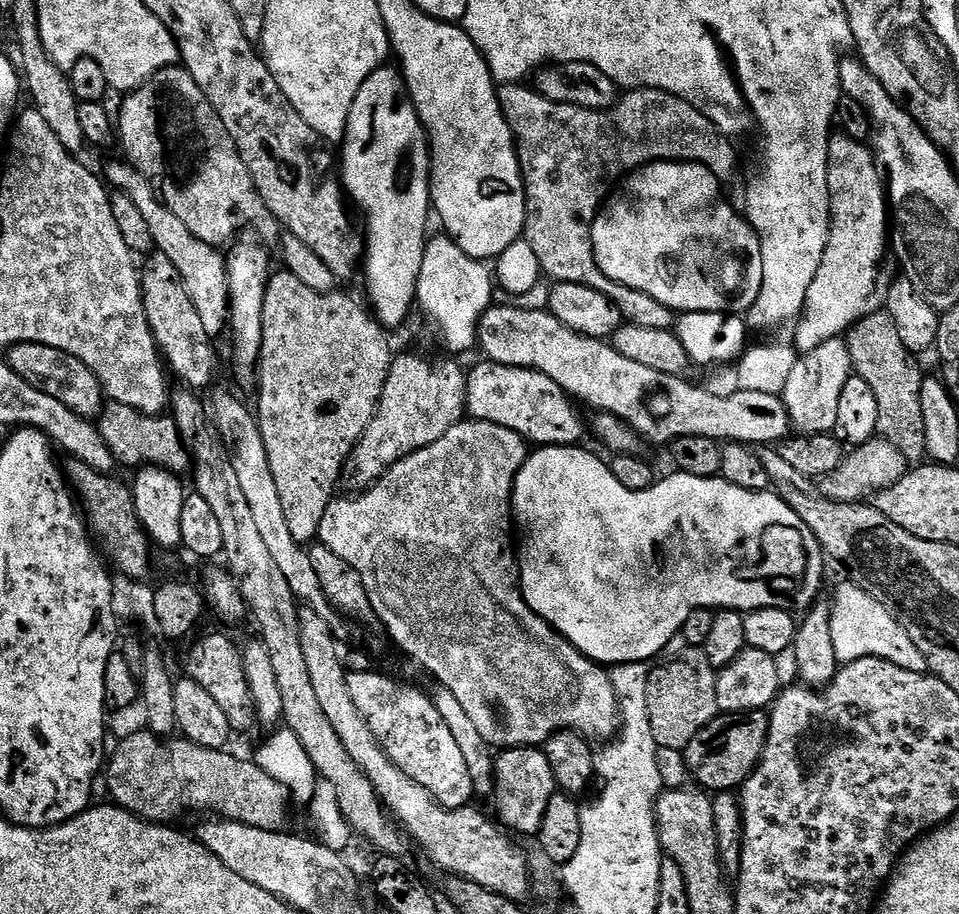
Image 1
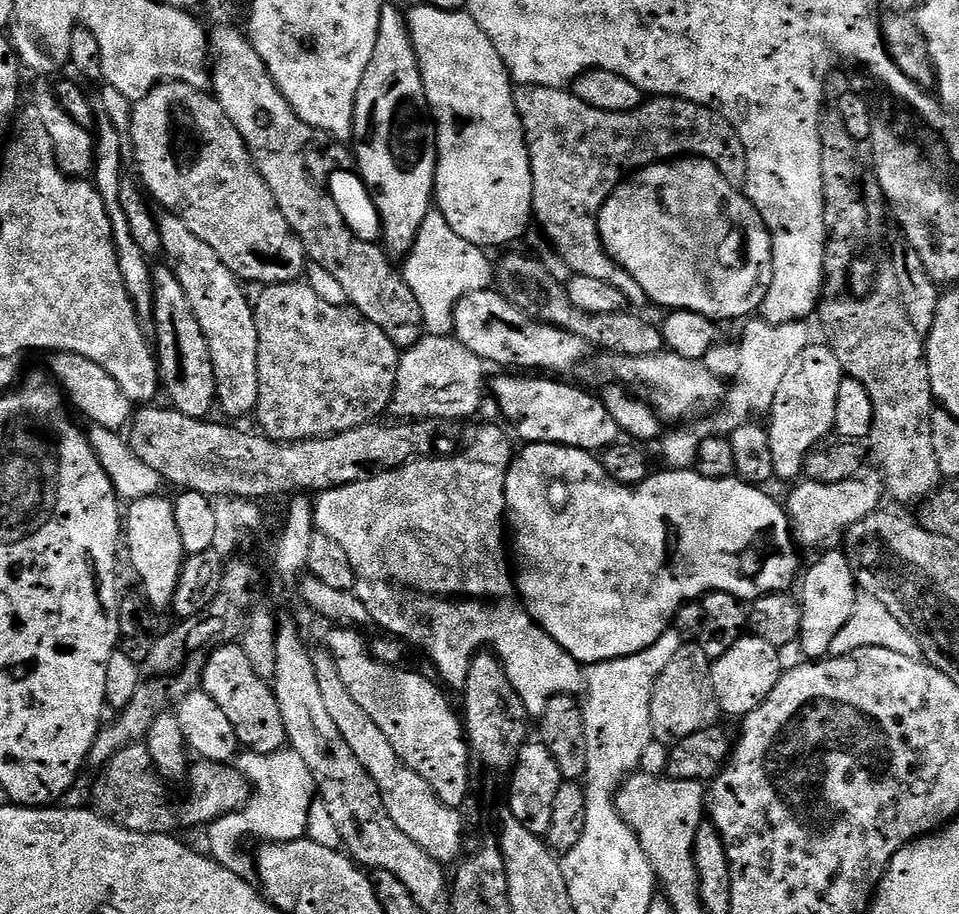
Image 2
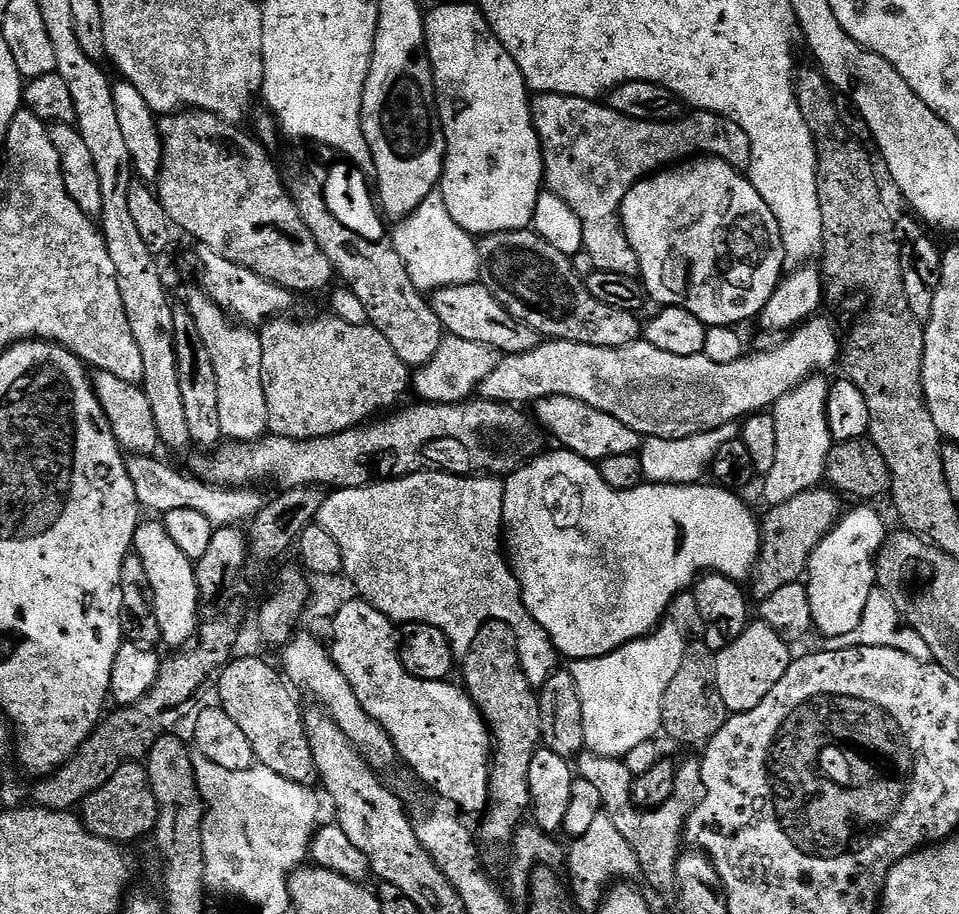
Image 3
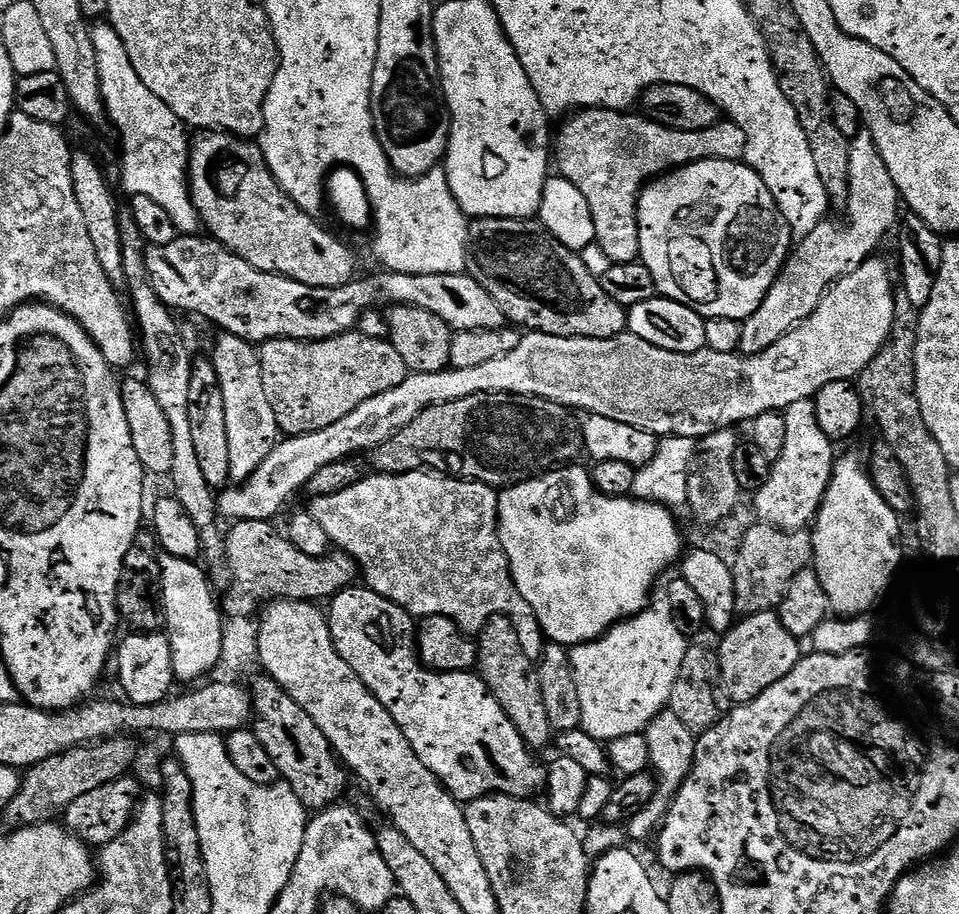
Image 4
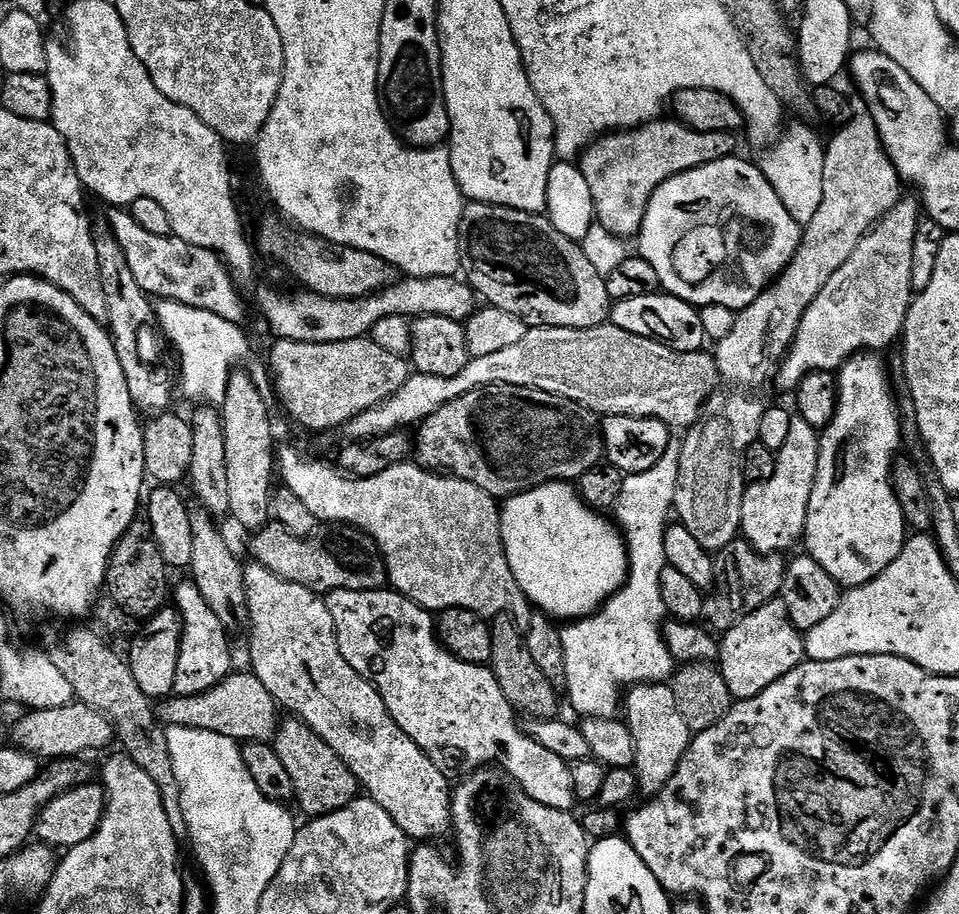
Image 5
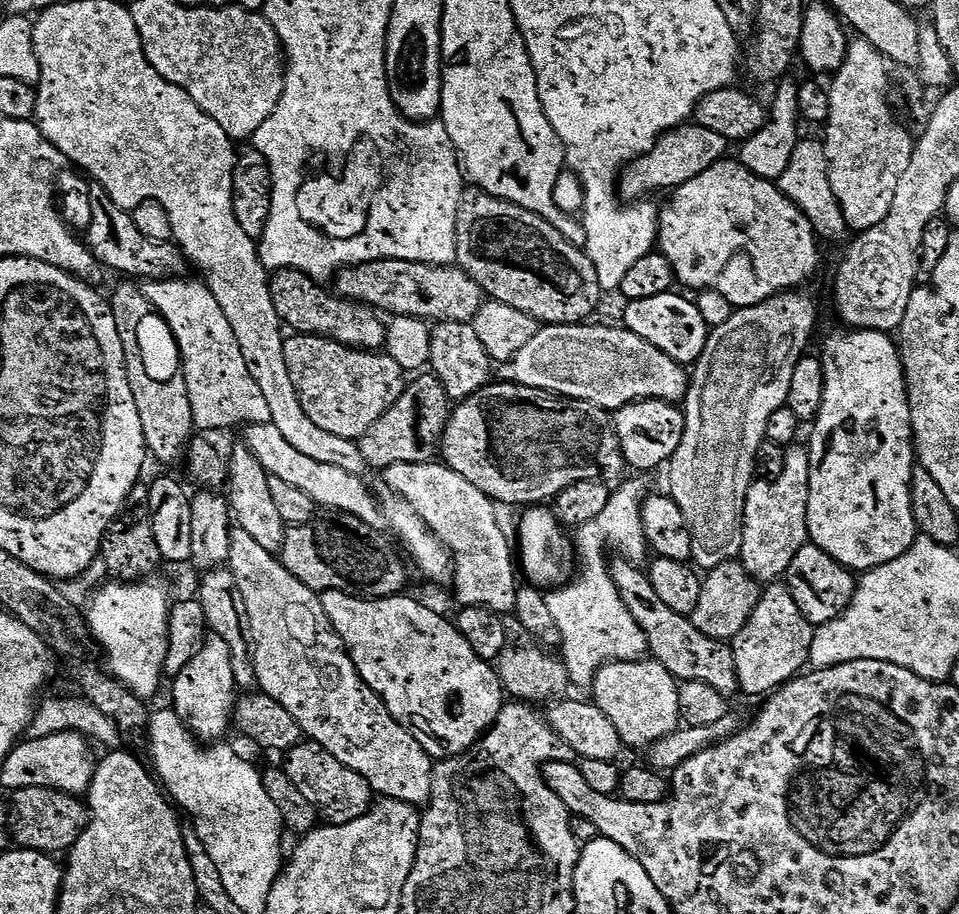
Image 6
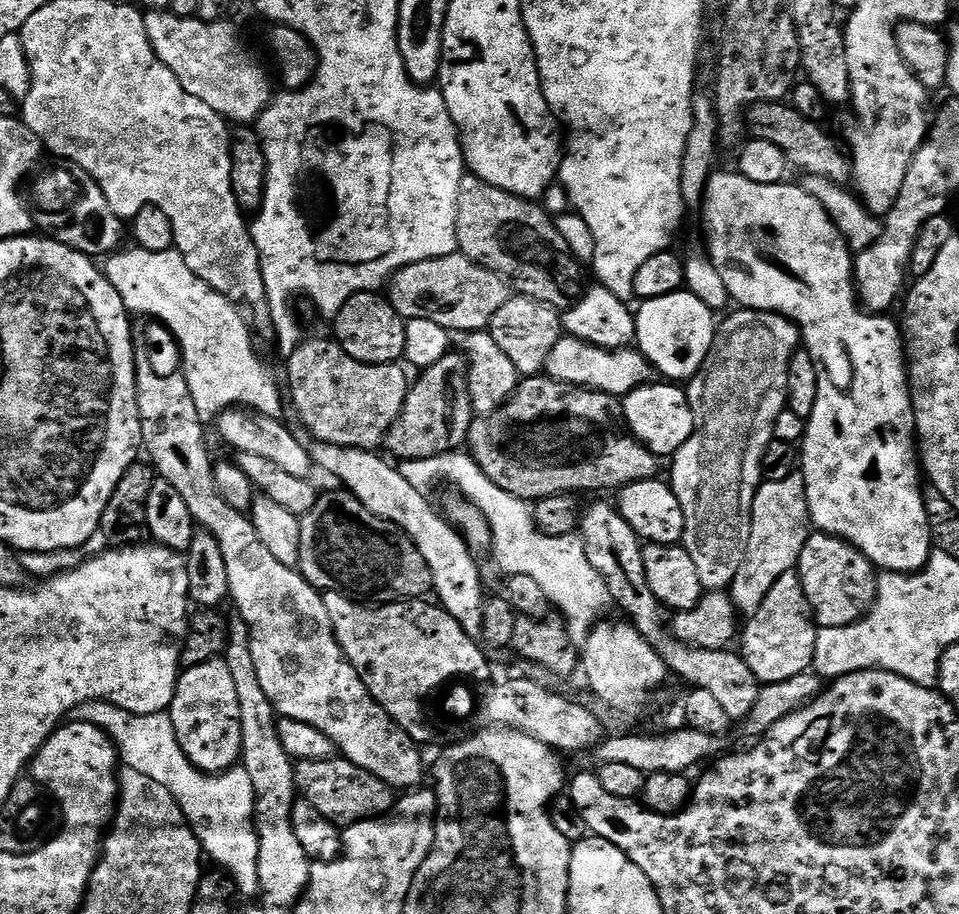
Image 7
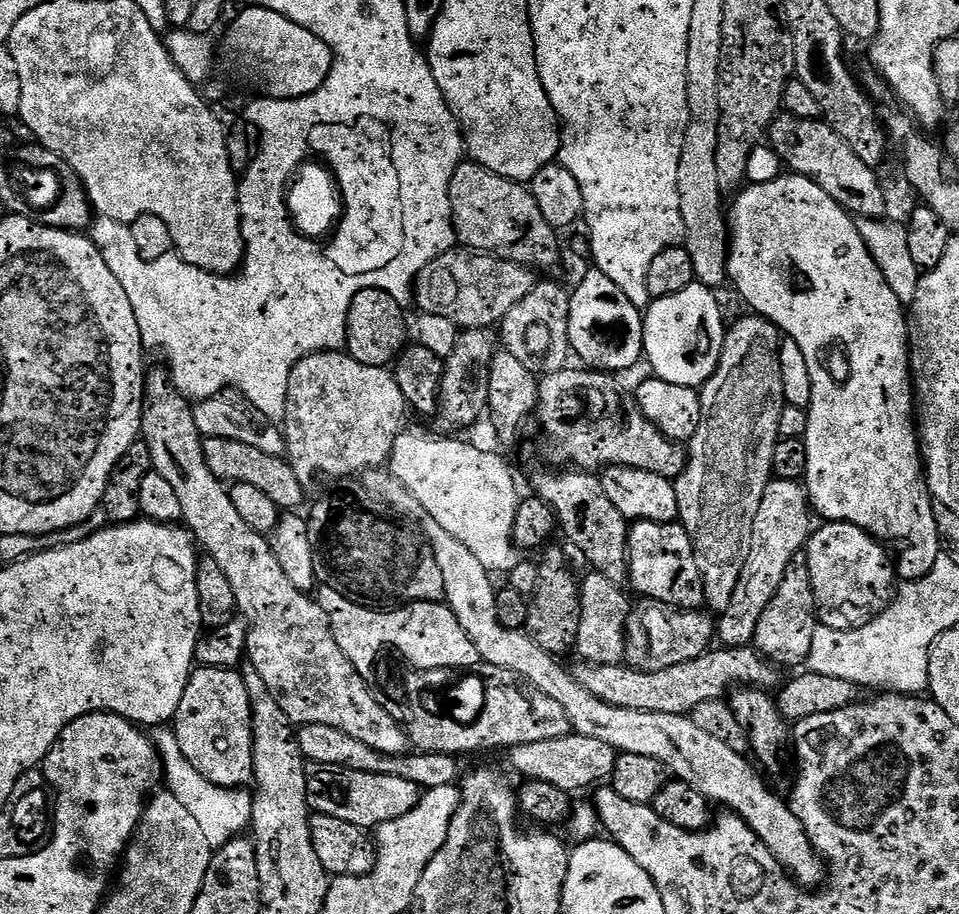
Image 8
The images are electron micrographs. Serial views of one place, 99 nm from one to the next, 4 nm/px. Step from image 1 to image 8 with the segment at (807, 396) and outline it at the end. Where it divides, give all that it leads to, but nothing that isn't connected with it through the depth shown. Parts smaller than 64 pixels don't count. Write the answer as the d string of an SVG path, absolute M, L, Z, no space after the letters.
M775 478L768 481L762 494L762 506L758 506L758 514L754 518L750 558L746 558L746 566L742 566L730 606L719 613L720 620L718 616L718 640L721 645L739 648L753 643L758 618L762 616L762 610L770 606L770 598L774 598L786 574L786 566L790 566L790 558L805 551L808 537L814 528L812 520L814 516L810 511L808 493L801 481Z

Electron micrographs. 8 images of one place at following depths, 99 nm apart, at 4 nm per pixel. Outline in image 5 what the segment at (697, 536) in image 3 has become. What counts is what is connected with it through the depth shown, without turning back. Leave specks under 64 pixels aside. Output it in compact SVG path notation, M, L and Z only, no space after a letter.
M562 480L531 488L528 492L519 492L503 501L500 509L502 542L510 570L529 605L557 621L571 622L597 612L615 592L627 584L628 545L619 527L606 517L589 507L575 483Z

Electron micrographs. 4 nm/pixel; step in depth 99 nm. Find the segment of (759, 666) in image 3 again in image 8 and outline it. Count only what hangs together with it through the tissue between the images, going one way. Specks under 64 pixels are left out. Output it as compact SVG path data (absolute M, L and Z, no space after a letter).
M799 552L794 554L794 558L790 558L790 566L786 566L786 574L774 598L770 598L770 606L766 606L766 610L762 610L762 616L758 618L754 647L765 660L777 666L803 665L810 654L810 642L814 642L814 630L817 626L816 599L810 586L810 570L804 552Z

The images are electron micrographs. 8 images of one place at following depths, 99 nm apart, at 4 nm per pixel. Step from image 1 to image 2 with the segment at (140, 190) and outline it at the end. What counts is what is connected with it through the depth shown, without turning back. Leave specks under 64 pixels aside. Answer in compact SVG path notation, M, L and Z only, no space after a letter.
M161 211L157 215L158 230L162 234L160 251L167 267L182 282L190 310L206 334L206 346L210 346L210 358L214 362L216 399L219 411L228 416L249 416L256 411L258 402L258 326L253 301L244 293L245 285L237 280L227 266L190 231L172 212Z

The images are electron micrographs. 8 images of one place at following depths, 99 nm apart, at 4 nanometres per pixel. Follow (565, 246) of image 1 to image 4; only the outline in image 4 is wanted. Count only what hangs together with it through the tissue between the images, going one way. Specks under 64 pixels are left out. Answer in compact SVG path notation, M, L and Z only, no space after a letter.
M582 108L573 111L565 119L569 120L561 126L560 133L557 136L555 133L554 136L555 171L572 182L586 198L594 224L595 244L600 247L602 254L606 254L608 261L614 264L640 260L636 202L644 191L645 184L655 177L699 160L743 161L746 150L746 134L742 134L742 126L727 118L722 118L714 126L706 126L706 130L674 130L670 126L649 120L643 114L628 115L632 114L615 108Z

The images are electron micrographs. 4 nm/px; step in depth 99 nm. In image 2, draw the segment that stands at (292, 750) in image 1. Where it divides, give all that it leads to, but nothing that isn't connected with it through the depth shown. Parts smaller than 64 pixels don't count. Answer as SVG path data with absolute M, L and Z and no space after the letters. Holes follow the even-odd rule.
M281 750L274 754L258 754L245 751L239 757L238 767L241 775L248 780L250 795L245 814L233 814L218 818L207 825L210 855L222 866L226 866L234 874L248 878L254 872L254 860L251 855L244 853L240 843L244 836L253 836L256 842L269 844L285 844L291 840L307 839L318 842L318 846L326 846L326 850L337 850L341 847L338 826L330 814L326 802L317 798L316 783L310 774L310 766L298 758L291 750ZM244 756L244 757L243 757ZM313 800L313 804L312 804ZM308 828L308 832L306 831Z

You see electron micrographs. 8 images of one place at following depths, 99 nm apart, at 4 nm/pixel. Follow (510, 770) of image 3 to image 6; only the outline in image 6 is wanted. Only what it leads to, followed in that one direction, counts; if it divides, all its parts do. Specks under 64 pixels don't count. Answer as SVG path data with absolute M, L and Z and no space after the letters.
M515 614L505 615L504 625L508 635L508 644L500 655L498 671L505 693L513 701L527 702L532 706L539 706L538 704L551 706L557 704L559 700L569 699L570 681L563 659L559 655L553 654L543 644L539 644L526 630L526 626L522 626L522 622L518 622Z

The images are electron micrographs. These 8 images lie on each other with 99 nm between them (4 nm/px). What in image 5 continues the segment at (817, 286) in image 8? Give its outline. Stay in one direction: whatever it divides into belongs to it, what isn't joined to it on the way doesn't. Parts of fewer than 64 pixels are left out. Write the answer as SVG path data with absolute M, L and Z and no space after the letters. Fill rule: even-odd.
M739 155L727 156L718 162L710 162L706 166L686 170L682 174L672 176L666 182L662 182L662 186L658 186L658 190L654 190L654 194L646 206L646 218L640 227L638 254L643 260L650 262L650 266L654 266L654 271L658 273L661 289L669 296L685 300L697 310L717 304L726 306L734 313L739 313L740 309L750 307L768 289L769 284L784 271L785 266L792 261L800 245L801 224L794 222L794 218L790 218L790 210L786 210L786 206L782 206L782 198L778 198L774 186L770 186L768 179L760 173L759 167L753 161L751 164L748 160L740 159ZM876 354L852 356L838 369L838 375L836 376L836 385L838 386L836 413L830 423L820 432L818 474L814 478L814 490L810 494L810 506L806 514L806 526L802 537L803 547L808 547L805 548L807 555L812 556L814 562L818 562L818 566L822 566L822 570L826 570L826 574L830 574L830 578L834 578L834 582L844 590L862 586L866 582L878 578L878 574L882 574L887 568L893 567L896 564L898 554L904 549L904 541L906 539L904 511L898 502L896 491L892 488L892 465L897 459L898 453L896 451L900 448L900 440L902 441L902 421L900 419L897 397L892 397L892 388L888 385L888 372L884 369L884 364L879 360L880 358Z

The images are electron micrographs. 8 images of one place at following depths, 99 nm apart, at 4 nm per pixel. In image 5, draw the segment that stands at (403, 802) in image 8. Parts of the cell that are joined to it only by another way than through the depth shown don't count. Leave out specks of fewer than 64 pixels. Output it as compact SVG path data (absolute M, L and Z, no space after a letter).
M285 719L276 730L274 747L278 758L282 758L282 766L286 766L290 774L290 782L294 782L294 800L300 803L305 817L329 816L334 810L342 810L351 800L357 799L358 781L348 764L301 720Z

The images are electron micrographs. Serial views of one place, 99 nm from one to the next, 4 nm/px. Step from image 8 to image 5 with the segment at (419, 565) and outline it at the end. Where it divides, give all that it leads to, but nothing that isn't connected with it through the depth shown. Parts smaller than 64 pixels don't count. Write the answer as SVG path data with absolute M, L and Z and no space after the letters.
M269 522L253 535L256 536L252 540L255 563L266 566L266 570L278 574L278 578L288 584L306 586L321 594L338 590L375 592L388 584L388 571L382 554L365 532L347 526L341 527L337 536L332 532L322 532L319 533L319 544L316 538L295 536L286 530L286 526Z

